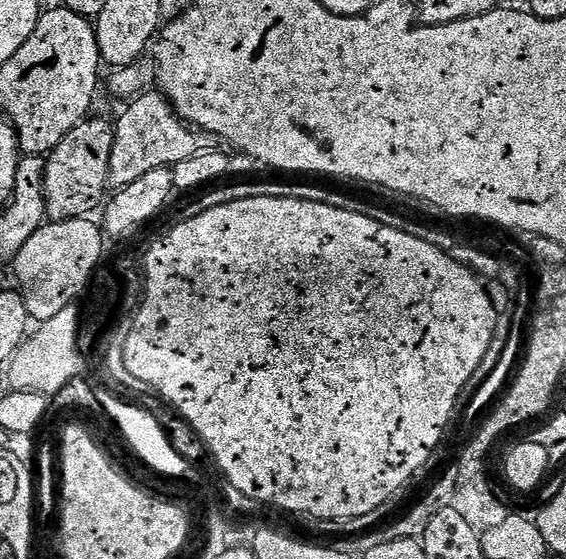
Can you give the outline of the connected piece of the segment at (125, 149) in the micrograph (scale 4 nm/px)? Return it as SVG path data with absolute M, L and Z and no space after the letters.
M146 91L124 107L126 109L122 111L121 118L116 118L115 121L116 141L109 168L109 180L114 186L129 185L160 168L172 169L173 166L218 146L219 139L213 133L199 130L182 120L173 110L169 98L160 91Z

